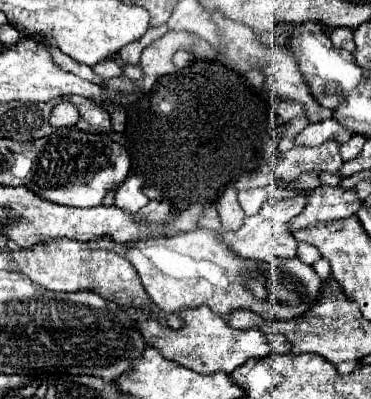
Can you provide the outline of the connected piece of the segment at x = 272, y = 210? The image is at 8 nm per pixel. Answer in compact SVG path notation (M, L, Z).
M298 196L294 200L268 200L256 216L244 220L242 228L238 230L224 230L220 232L226 248L246 260L262 260L268 262L272 258L294 258L296 256L296 240L290 236L286 224L290 218L298 216L306 206L306 198Z

